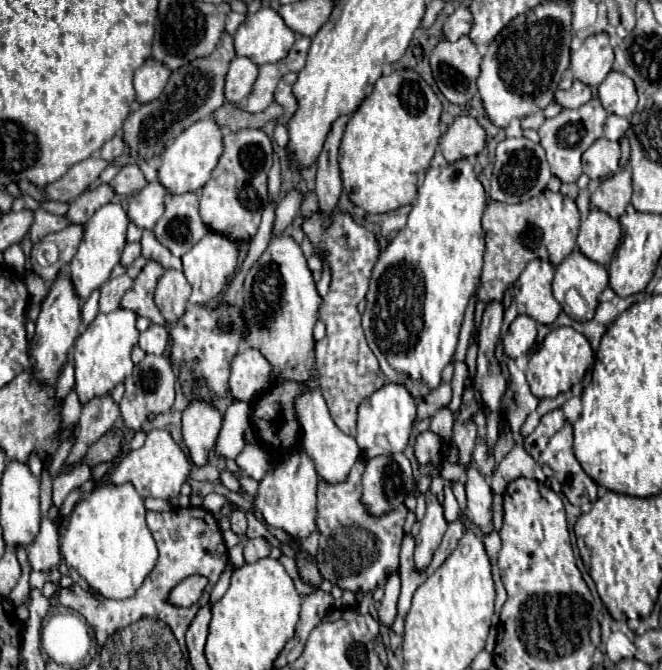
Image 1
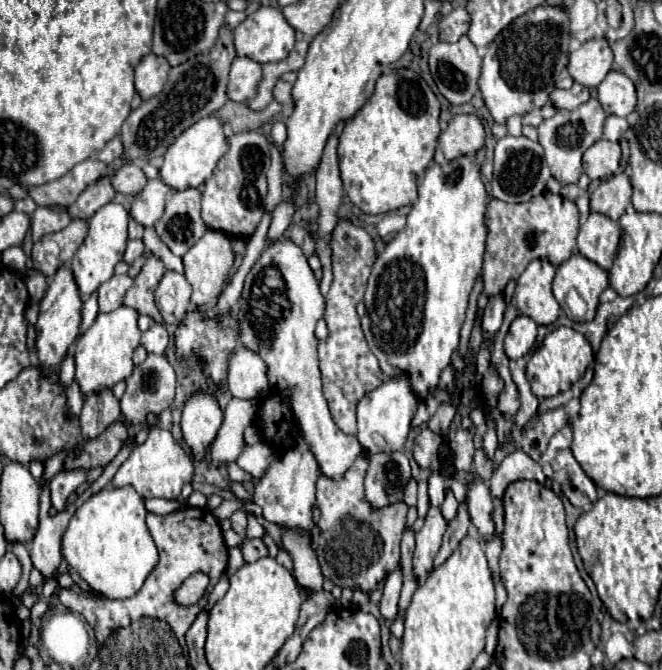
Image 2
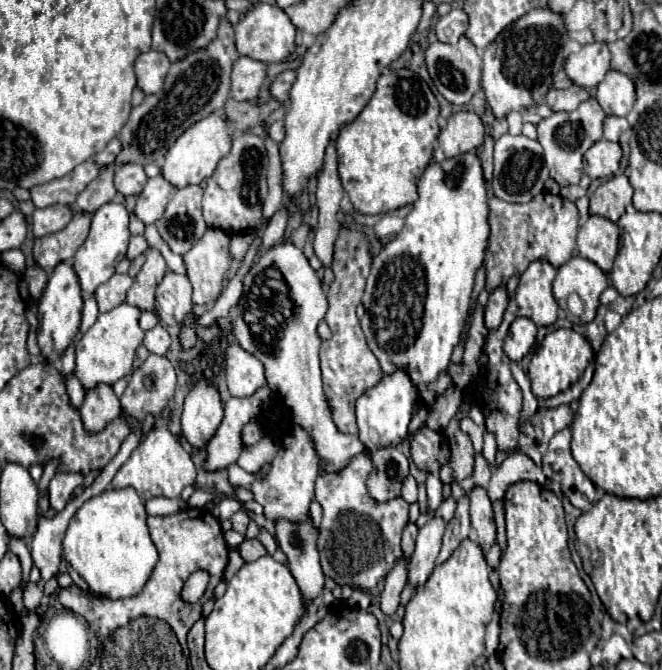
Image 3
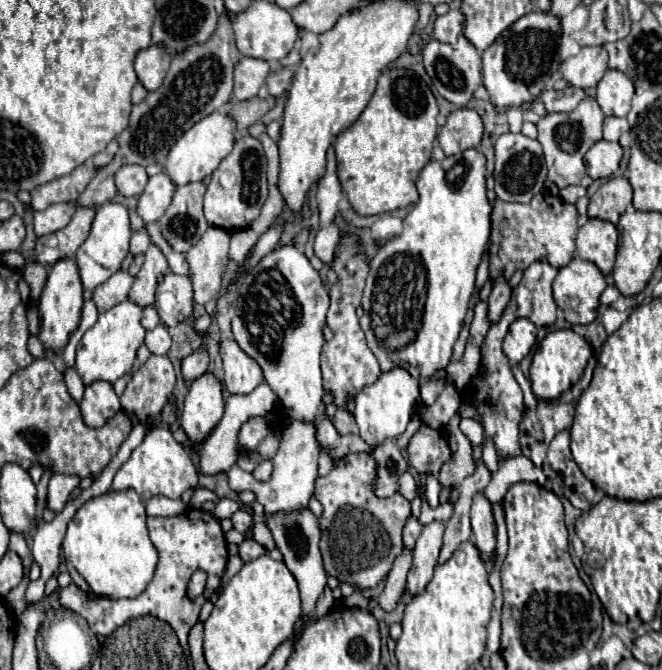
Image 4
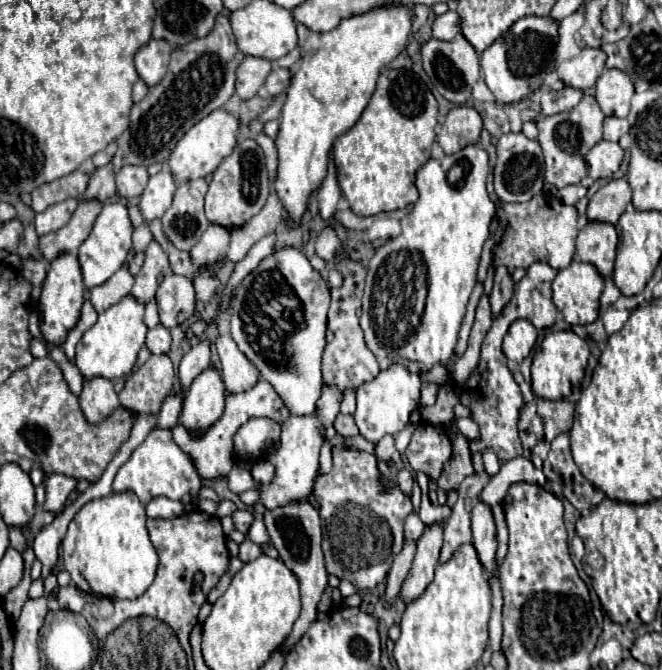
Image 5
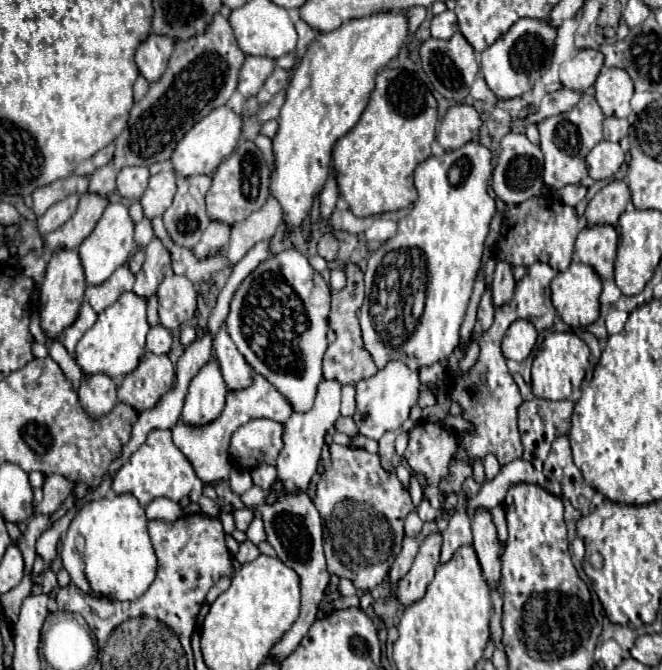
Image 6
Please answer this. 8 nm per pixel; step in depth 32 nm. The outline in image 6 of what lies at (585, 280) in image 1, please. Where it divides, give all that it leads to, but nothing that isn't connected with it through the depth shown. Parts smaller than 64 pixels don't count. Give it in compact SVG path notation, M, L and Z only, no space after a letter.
M574 260L568 270L558 272L550 286L552 304L568 326L584 328L598 320L602 278L592 266Z

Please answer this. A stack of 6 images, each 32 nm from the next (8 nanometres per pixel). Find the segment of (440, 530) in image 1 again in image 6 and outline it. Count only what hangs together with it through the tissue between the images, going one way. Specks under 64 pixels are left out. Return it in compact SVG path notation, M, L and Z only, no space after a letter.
M440 532L428 534L422 540L410 572L400 580L398 590L396 590L396 598L404 606L410 606L412 602L416 602L424 596L428 584L434 578L436 564L440 562L440 546L442 546L442 534Z

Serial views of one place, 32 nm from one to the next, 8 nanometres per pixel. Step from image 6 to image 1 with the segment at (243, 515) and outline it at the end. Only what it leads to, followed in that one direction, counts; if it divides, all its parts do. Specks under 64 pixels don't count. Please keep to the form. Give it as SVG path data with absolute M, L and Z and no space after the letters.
M234 510L230 514L230 524L232 524L232 532L238 536L246 534L246 514L242 510Z

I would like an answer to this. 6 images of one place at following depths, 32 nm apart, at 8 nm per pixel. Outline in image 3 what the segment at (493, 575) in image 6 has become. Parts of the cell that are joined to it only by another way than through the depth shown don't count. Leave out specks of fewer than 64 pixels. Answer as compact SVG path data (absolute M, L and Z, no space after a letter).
M476 486L470 490L470 520L478 536L478 544L486 550L496 542L496 526L492 520L492 502L486 488Z

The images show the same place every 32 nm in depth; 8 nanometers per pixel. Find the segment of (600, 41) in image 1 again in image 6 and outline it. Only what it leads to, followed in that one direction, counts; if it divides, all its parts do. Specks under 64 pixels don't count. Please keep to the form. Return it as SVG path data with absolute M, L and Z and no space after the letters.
M584 48L572 60L560 64L560 82L564 88L584 92L590 86L594 86L602 66L604 54L592 48Z

